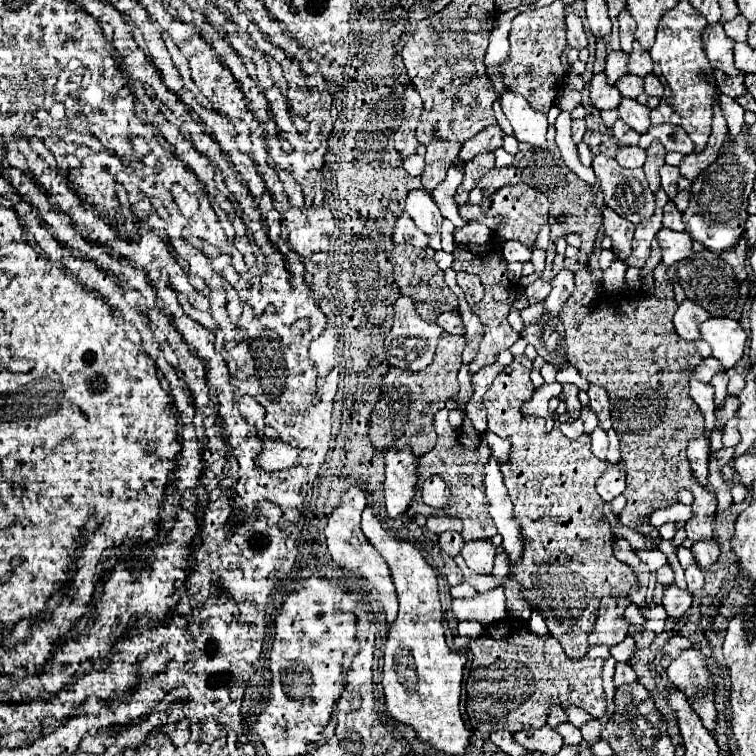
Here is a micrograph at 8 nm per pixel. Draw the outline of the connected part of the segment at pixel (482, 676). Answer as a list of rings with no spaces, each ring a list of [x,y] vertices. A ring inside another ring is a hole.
[[[506,618],[504,624],[486,628],[484,634],[470,642],[472,666],[466,678],[466,704],[470,724],[478,722],[500,722],[500,726],[474,726],[474,730],[490,732],[490,730],[526,730],[526,728],[542,728],[546,724],[548,706],[560,704],[566,708],[574,704],[586,710],[590,716],[600,718],[606,712],[604,688],[600,678],[602,658],[590,660],[570,660],[556,638],[540,640],[522,620]],[[476,696],[490,696],[494,704],[472,702]]]

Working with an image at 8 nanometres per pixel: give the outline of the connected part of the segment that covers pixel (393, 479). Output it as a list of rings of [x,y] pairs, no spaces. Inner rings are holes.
[[[410,448],[402,452],[386,452],[386,480],[384,480],[384,498],[386,498],[386,512],[388,516],[400,516],[408,510],[414,498],[416,486],[416,456]]]

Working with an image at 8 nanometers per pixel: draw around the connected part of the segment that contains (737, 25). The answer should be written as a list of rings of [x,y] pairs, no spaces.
[[[738,14],[734,20],[730,20],[730,22],[724,24],[724,30],[726,30],[726,34],[728,34],[732,40],[736,40],[736,42],[746,42],[748,22]]]

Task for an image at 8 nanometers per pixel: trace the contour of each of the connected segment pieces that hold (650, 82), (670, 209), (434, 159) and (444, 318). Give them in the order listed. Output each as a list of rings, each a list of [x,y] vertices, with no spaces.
[[[648,74],[648,76],[644,78],[644,92],[646,92],[648,96],[658,96],[658,98],[662,98],[664,88],[662,88],[662,84],[660,84],[660,80],[658,80],[656,74]]]
[[[670,200],[666,206],[664,206],[664,218],[662,218],[662,224],[666,228],[672,228],[672,230],[684,230],[684,222],[682,222],[682,214],[678,212],[676,204]]]
[[[432,142],[426,146],[426,168],[420,178],[428,194],[432,194],[432,188],[438,188],[438,184],[446,178],[448,152],[460,152],[460,148],[460,144],[448,142]]]
[[[456,310],[442,312],[442,314],[436,318],[436,324],[438,324],[440,328],[444,328],[446,332],[450,332],[450,334],[464,334],[464,326],[462,326],[460,314],[458,314]]]

